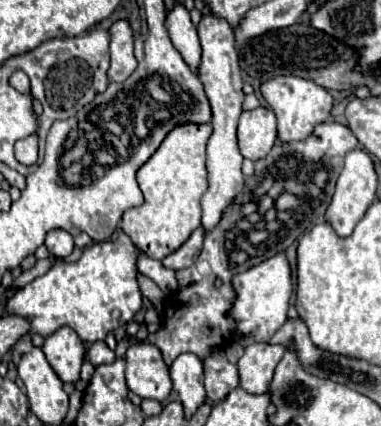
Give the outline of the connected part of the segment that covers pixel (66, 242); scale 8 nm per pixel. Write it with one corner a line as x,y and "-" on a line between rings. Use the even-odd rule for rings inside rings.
61,228
47,232
45,238
45,246
53,256
61,256
67,258
73,252
73,236

